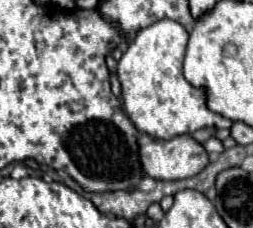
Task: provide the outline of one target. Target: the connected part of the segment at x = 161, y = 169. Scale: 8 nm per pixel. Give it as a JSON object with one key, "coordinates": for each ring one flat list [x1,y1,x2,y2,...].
{"coordinates":[[215,127,203,128,196,131,192,136,176,136,172,140,158,140,148,134,140,134,138,138,138,158,142,170,156,180,180,180,180,178,192,178,196,176,206,164,208,164,208,154,202,148,202,144,216,134]]}

